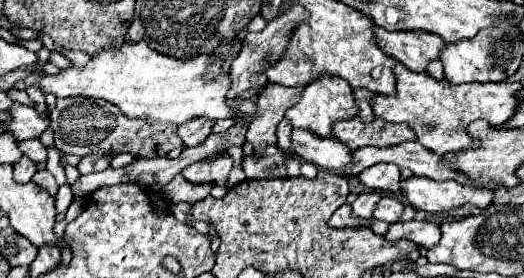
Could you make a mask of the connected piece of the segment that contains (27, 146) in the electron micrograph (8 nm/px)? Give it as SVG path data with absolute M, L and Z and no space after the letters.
M38 138L36 140L22 140L22 142L18 142L18 148L30 160L34 160L34 162L46 162L46 146Z

